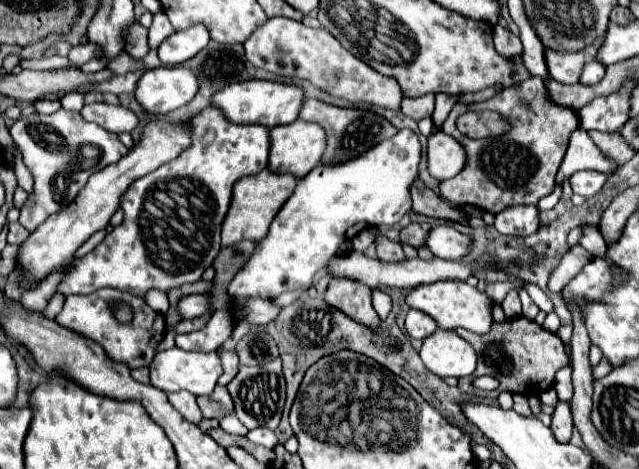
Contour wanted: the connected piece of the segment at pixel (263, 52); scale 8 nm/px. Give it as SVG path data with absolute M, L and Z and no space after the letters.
M273 17L267 19L253 35L245 41L245 55L247 59L269 73L281 77L297 77L303 81L313 83L317 89L327 91L331 97L345 99L351 103L371 103L383 109L399 111L403 101L403 91L399 83L387 75L379 75L371 71L367 63L355 59L351 51L347 51L329 31L307 27L299 21L287 17Z

